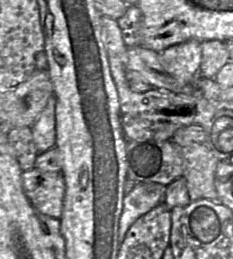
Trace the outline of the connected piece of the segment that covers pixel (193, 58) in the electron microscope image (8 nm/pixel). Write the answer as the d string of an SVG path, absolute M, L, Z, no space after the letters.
M190 40L172 45L160 53L164 69L180 85L188 87L197 77L202 59L201 42Z

